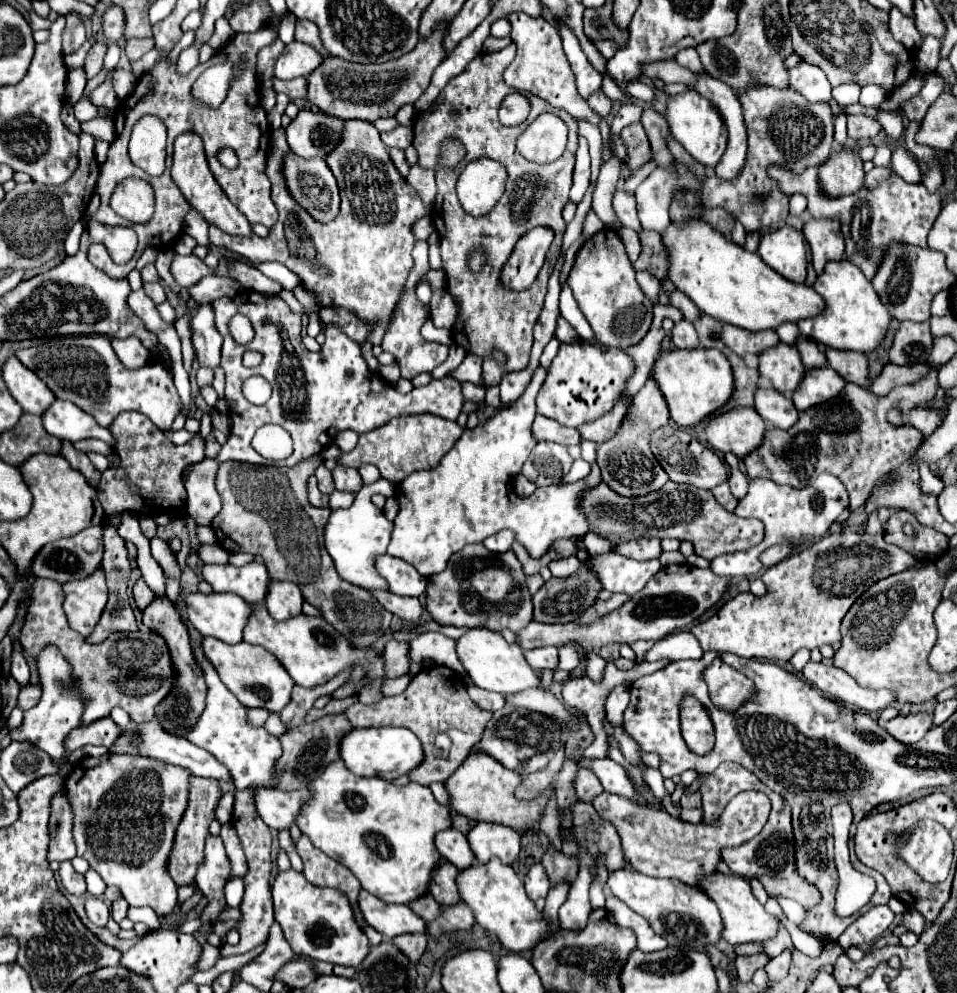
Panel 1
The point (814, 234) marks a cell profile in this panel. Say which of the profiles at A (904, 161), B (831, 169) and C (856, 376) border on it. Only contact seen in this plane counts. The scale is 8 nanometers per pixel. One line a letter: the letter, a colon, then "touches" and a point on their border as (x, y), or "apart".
A: apart
B: apart
C: apart

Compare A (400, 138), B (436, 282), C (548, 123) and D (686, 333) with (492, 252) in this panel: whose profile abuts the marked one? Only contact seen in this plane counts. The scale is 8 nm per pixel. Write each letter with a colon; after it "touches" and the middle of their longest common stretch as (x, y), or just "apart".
A: touches (412, 134)
B: touches (445, 277)
C: touches (546, 162)
D: apart

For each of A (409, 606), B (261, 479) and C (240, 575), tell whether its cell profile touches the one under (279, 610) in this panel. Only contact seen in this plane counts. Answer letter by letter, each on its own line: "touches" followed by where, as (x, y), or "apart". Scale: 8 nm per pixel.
A: apart
B: touches (292, 582)
C: touches (268, 592)

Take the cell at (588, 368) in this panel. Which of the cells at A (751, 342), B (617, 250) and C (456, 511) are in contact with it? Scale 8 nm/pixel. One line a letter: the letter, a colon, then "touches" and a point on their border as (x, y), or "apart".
A: apart
B: touches (607, 347)
C: touches (539, 391)

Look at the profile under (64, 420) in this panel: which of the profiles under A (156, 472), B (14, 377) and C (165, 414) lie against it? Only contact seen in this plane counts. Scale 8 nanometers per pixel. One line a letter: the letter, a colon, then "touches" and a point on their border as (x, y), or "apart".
A: touches (112, 435)
B: touches (49, 407)
C: touches (83, 410)

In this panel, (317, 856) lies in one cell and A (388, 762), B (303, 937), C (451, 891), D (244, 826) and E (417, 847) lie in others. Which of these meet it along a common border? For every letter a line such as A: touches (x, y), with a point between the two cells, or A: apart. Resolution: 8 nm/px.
A: apart
B: touches (348, 901)
C: apart
D: apart
E: touches (333, 859)

